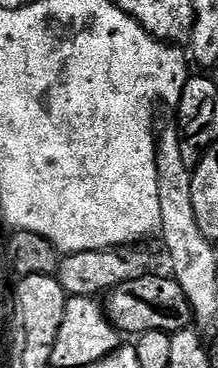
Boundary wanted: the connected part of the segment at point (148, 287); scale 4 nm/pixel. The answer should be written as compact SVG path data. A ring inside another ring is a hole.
M146 274L123 282L107 293L103 300L103 307L109 316L109 321L115 325L118 332L122 334L130 332L130 337L133 338L142 336L147 330L159 330L172 334L194 323L187 294L183 294L179 282L175 282L169 274L165 276Z

